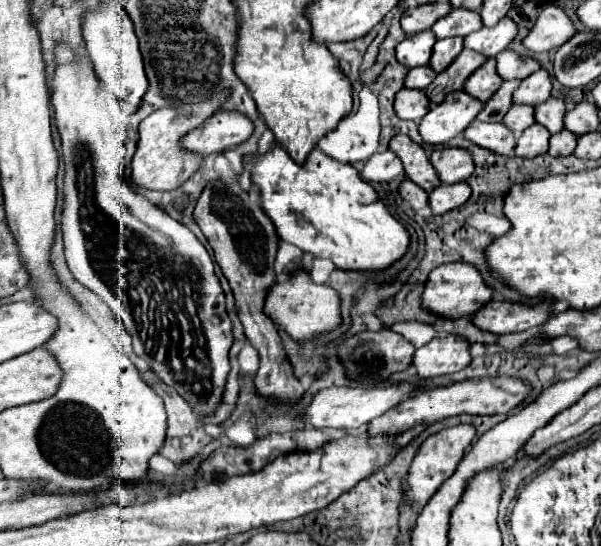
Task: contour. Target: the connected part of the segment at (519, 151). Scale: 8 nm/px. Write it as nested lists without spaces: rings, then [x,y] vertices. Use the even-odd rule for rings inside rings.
[[[534,123],[532,127],[528,127],[516,143],[516,155],[518,157],[538,157],[542,153],[548,151],[548,139],[550,133],[546,131],[546,127],[542,127],[540,123]]]

